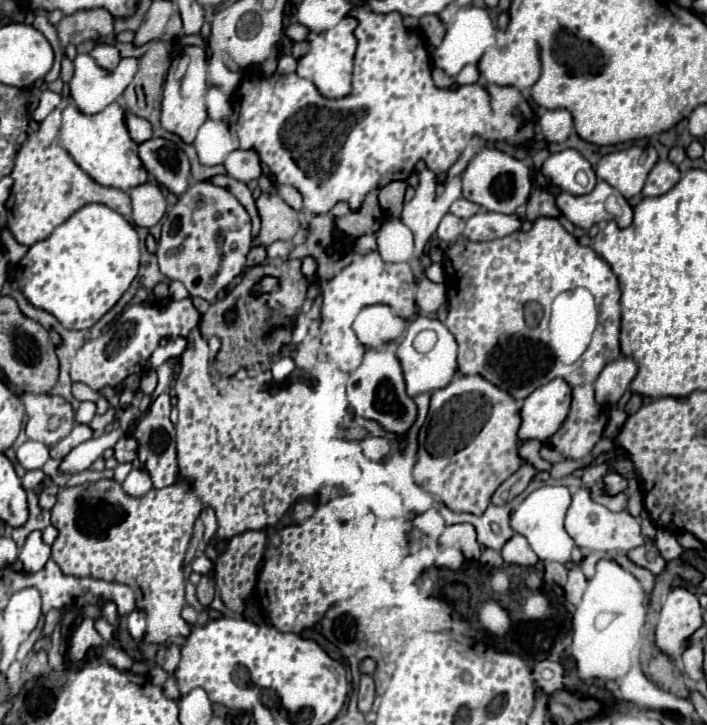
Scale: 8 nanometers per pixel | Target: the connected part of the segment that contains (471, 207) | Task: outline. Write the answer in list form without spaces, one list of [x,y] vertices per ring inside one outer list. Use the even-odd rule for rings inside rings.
[[[464,197],[456,199],[456,203],[452,203],[452,207],[450,207],[450,213],[454,213],[456,217],[462,217],[462,219],[468,219],[474,213],[480,213],[480,211],[482,211],[480,205],[476,205],[476,203],[472,203],[472,201],[464,199]]]

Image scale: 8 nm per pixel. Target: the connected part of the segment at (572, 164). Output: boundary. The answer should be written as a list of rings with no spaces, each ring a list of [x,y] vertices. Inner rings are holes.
[[[564,149],[558,153],[552,153],[544,165],[542,165],[542,175],[548,177],[548,181],[558,187],[560,191],[568,191],[572,195],[586,195],[592,191],[592,187],[596,185],[596,175],[592,171],[592,165],[576,151],[576,149]],[[584,169],[590,177],[588,187],[582,187],[574,181],[574,175]]]

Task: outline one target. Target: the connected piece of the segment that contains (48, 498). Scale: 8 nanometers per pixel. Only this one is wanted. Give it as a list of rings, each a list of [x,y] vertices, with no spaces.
[[[50,485],[46,489],[42,489],[42,493],[38,495],[38,503],[42,509],[52,509],[52,505],[56,503],[56,493],[58,493],[58,487],[56,485]]]

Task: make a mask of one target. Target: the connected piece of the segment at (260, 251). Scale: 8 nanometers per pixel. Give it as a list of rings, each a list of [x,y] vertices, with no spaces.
[[[252,247],[252,251],[248,253],[248,261],[246,261],[246,267],[254,267],[254,265],[260,265],[264,259],[266,259],[266,249],[264,249],[264,247]]]

